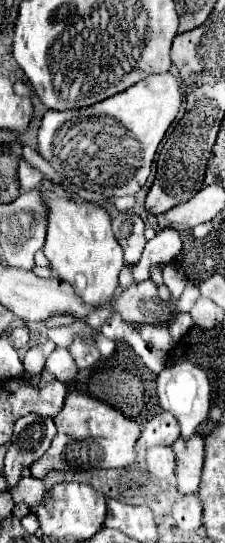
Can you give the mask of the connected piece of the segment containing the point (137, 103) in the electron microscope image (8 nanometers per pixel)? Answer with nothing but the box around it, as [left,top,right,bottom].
[36,72,180,196]

